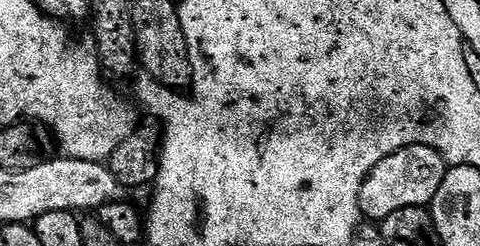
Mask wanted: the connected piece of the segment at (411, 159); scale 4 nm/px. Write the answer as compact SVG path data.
M436 145L408 146L380 162L370 172L361 189L361 208L366 219L384 220L391 216L391 212L399 212L399 208L428 207L432 203L435 192L439 192L439 184L443 184L447 169L446 155L433 146Z

